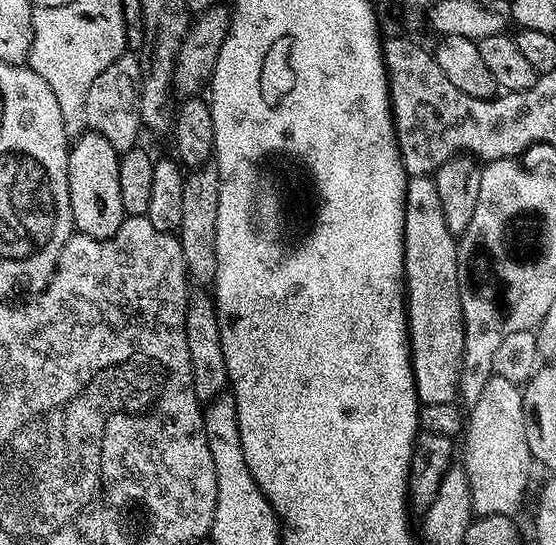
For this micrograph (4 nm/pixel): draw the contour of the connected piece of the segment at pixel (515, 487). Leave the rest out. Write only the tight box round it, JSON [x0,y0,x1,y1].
[463,375,534,516]

